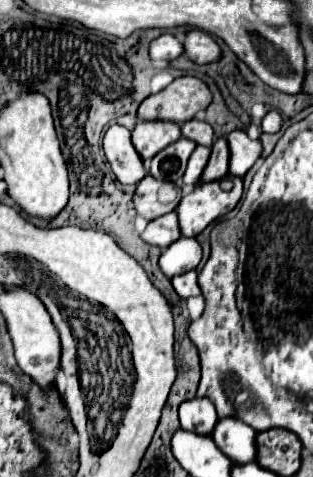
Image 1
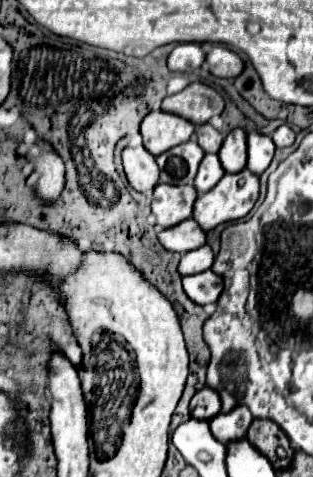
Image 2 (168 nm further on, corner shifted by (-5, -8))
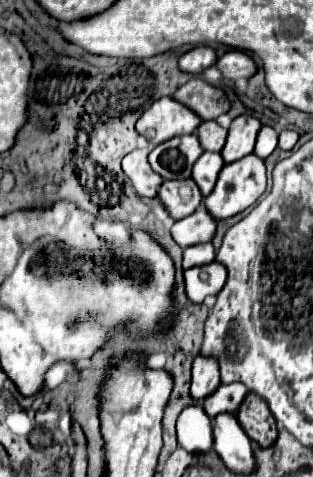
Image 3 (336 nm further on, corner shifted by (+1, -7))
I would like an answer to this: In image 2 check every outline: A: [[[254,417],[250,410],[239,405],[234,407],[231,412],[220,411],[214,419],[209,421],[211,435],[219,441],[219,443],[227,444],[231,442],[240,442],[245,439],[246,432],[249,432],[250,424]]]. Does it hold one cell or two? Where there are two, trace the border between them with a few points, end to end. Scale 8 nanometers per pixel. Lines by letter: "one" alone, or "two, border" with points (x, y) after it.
A: one

